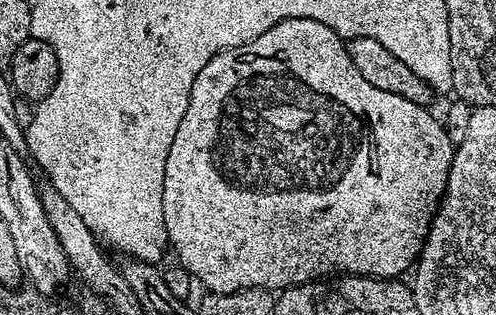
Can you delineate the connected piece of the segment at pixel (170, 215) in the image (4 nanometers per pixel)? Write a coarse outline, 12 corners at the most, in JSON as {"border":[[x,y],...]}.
{"border":[[289,17],[195,75],[163,223],[211,293],[421,256],[455,148]]}

